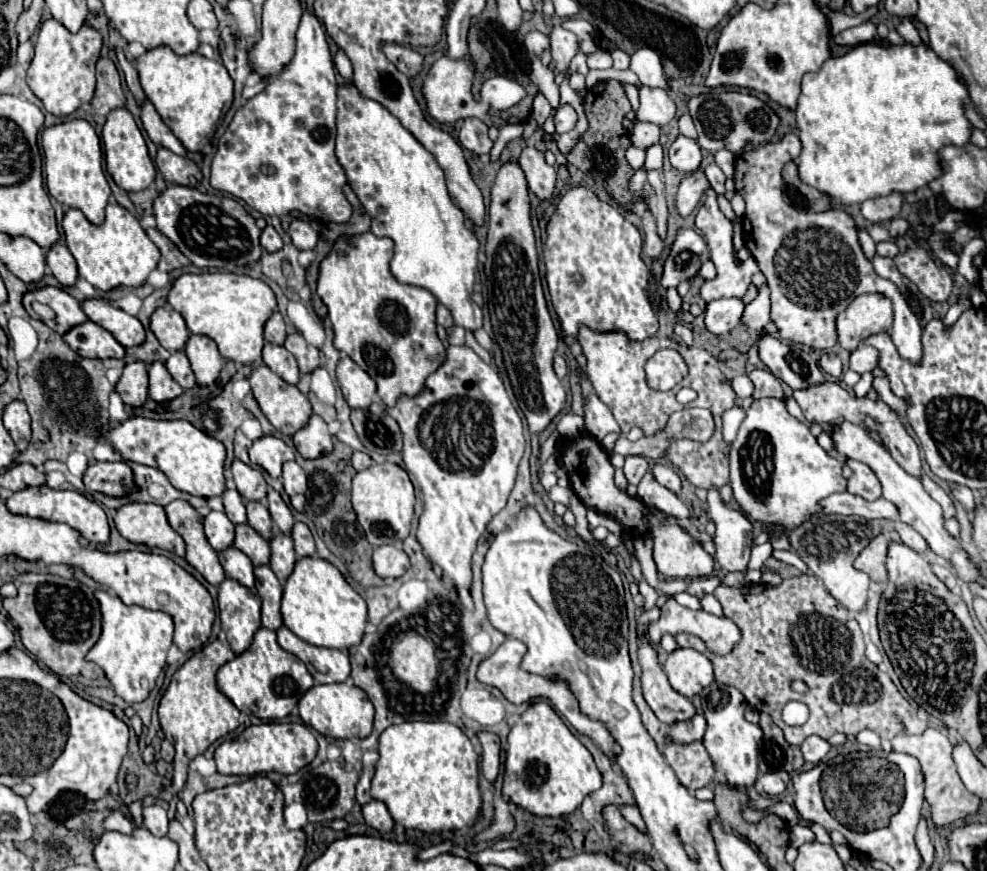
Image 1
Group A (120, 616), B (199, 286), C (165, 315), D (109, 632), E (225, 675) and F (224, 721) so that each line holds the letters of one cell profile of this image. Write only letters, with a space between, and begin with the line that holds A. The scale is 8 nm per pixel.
A D
B
C
E
F

